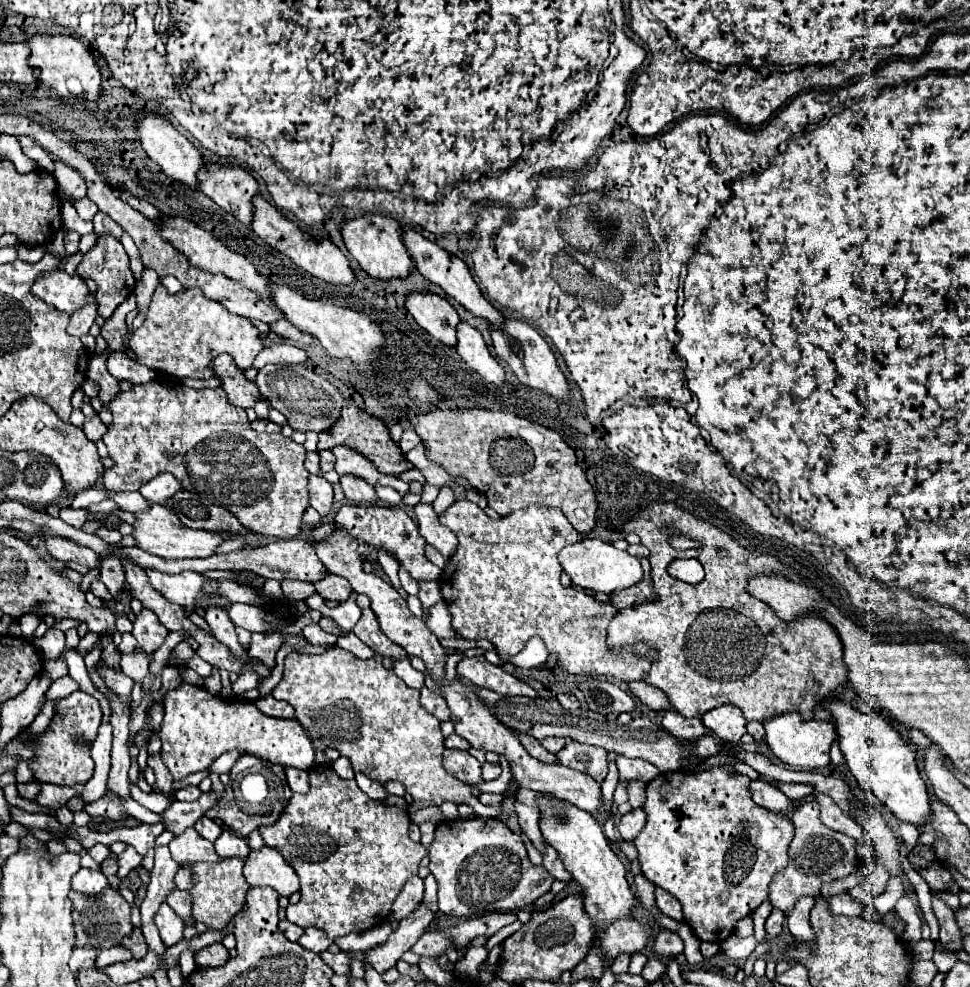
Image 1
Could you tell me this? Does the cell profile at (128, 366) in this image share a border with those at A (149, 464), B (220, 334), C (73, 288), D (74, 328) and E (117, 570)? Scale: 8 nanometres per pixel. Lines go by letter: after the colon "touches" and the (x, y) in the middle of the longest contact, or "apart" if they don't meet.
A: touches (145, 382)
B: touches (145, 366)
C: apart
D: apart
E: apart

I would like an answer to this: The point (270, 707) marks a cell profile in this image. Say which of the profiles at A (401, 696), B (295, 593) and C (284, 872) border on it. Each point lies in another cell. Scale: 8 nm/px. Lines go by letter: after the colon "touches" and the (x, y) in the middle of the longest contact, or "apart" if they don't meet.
A: touches (285, 701)
B: apart
C: apart

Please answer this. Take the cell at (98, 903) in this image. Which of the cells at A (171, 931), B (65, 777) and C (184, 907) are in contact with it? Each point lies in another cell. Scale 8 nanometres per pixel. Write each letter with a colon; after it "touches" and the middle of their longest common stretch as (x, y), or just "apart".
A: apart
B: apart
C: apart

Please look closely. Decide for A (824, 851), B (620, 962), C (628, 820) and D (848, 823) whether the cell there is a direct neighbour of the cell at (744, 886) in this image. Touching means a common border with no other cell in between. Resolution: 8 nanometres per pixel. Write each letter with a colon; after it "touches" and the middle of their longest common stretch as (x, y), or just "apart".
A: touches (787, 857)
B: apart
C: touches (643, 825)
D: apart

